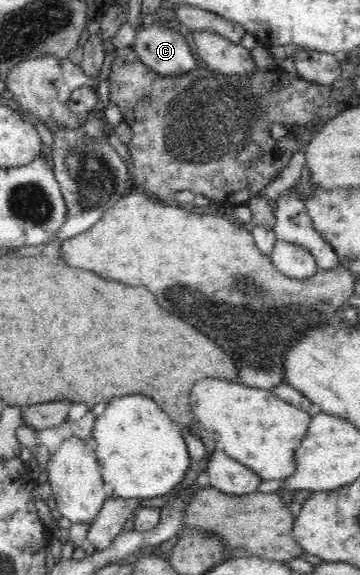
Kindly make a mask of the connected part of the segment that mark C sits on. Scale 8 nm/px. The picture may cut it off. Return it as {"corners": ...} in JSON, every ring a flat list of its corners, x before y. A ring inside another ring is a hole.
{"corners":[[160,21,138,28,131,48,148,69,161,77,180,77,199,67,186,37]]}

